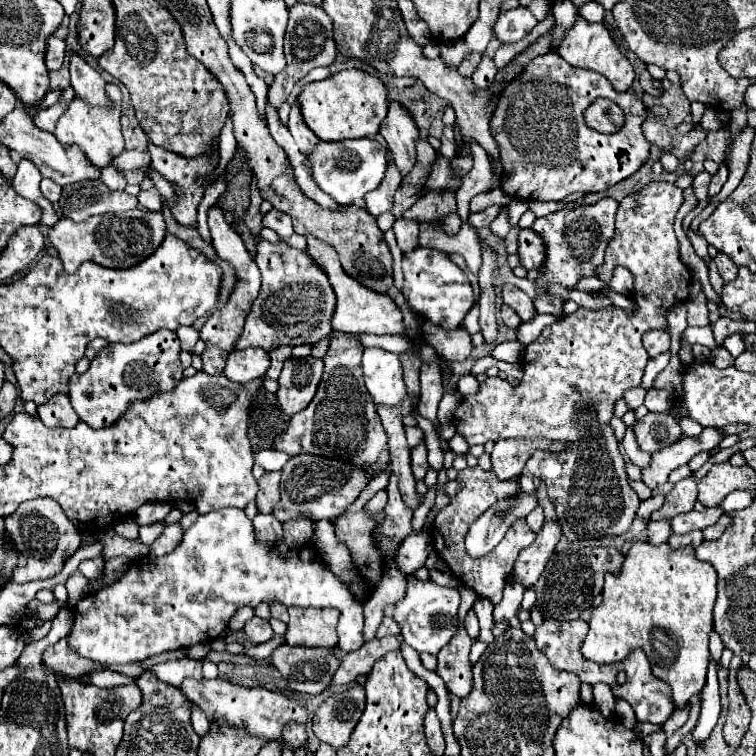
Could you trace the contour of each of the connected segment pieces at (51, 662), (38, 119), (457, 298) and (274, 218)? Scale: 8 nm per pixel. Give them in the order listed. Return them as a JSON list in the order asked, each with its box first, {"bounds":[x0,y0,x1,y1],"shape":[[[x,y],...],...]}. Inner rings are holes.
[{"bounds":[42,637,104,677],"shape":[[[64,637],[56,645],[48,647],[42,661],[46,667],[60,671],[60,673],[66,673],[70,677],[78,677],[82,673],[104,669],[104,665],[100,665],[96,661],[88,661],[86,657],[76,657],[76,653],[72,653],[72,649],[68,649],[68,637]]]},{"bounds":[34,103,68,131],"shape":[[[56,103],[52,107],[48,107],[46,111],[40,111],[38,115],[34,115],[34,125],[42,131],[52,131],[56,127],[56,121],[60,119],[60,115],[66,111],[68,103]]]},{"bounds":[402,247,474,331],"shape":[[[416,247],[414,251],[402,255],[402,273],[404,273],[402,295],[416,313],[420,313],[426,321],[446,331],[460,327],[464,315],[474,305],[474,295],[466,273],[450,259],[448,253],[428,247]]]},{"bounds":[262,209,294,241],"shape":[[[276,209],[268,211],[262,221],[264,221],[264,227],[274,229],[280,235],[280,239],[284,239],[284,241],[294,233],[292,231],[292,219],[282,211],[276,211]]]}]

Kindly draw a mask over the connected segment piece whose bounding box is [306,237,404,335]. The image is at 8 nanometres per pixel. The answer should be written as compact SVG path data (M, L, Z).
M306 237L308 241L308 255L316 265L320 265L336 293L336 313L332 315L332 329L334 331L344 331L344 333L374 333L374 335L384 335L384 333L404 333L402 325L402 313L396 307L396 303L386 295L386 293L372 293L372 289L364 289L358 281L352 281L340 269L340 259L336 257L336 251L330 245L324 245L324 241L316 241L316 237Z

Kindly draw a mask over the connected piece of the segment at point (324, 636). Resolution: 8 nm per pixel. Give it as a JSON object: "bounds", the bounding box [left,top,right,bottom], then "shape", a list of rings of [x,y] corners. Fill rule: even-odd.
{"bounds":[286,607,340,647],"shape":[[[290,607],[288,611],[290,611],[288,633],[286,633],[288,645],[334,647],[338,643],[336,623],[338,623],[340,613],[336,609]]]}

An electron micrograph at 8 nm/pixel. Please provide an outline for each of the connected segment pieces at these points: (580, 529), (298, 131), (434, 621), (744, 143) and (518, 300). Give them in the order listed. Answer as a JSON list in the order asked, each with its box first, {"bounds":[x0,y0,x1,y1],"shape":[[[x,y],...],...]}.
[{"bounds":[454,181,690,541],"shape":[[[648,181],[644,187],[632,191],[618,207],[618,213],[616,213],[616,235],[612,237],[612,241],[608,243],[608,249],[606,249],[606,257],[604,257],[604,263],[596,269],[596,277],[602,279],[602,281],[610,281],[612,275],[614,275],[614,269],[618,265],[626,267],[630,273],[632,273],[632,279],[634,279],[634,297],[630,295],[630,299],[634,299],[636,303],[636,309],[634,311],[626,311],[626,309],[620,309],[620,307],[602,307],[598,311],[592,311],[592,309],[584,309],[584,307],[578,307],[576,313],[572,315],[566,315],[562,321],[550,325],[550,327],[544,327],[542,335],[530,343],[526,347],[526,353],[524,353],[524,377],[520,381],[520,385],[512,387],[510,383],[502,381],[500,377],[488,377],[484,383],[480,383],[480,391],[476,395],[470,395],[470,397],[462,397],[462,403],[458,405],[456,413],[454,413],[454,425],[456,425],[456,431],[462,433],[466,437],[466,441],[470,445],[484,445],[486,441],[498,441],[498,439],[518,439],[518,437],[540,437],[540,439],[550,439],[550,441],[560,441],[560,443],[566,443],[568,447],[564,451],[558,451],[558,453],[552,453],[552,451],[542,451],[538,449],[536,453],[532,453],[532,457],[528,459],[528,471],[534,475],[534,477],[540,477],[546,487],[548,487],[548,497],[550,501],[556,505],[556,515],[558,515],[558,521],[562,521],[562,531],[564,535],[574,541],[574,539],[598,539],[598,537],[604,537],[604,535],[622,535],[628,531],[628,527],[632,525],[632,519],[640,507],[640,497],[636,495],[636,491],[630,487],[628,483],[628,473],[626,473],[626,463],[618,451],[618,441],[610,429],[610,419],[614,417],[614,403],[618,399],[624,397],[624,391],[632,389],[632,387],[638,387],[640,381],[642,381],[642,375],[644,375],[644,367],[648,363],[648,353],[642,345],[642,335],[652,329],[652,327],[668,327],[668,319],[666,319],[666,313],[678,305],[678,301],[686,301],[688,297],[688,285],[690,285],[690,271],[688,267],[684,265],[682,257],[680,257],[680,245],[678,245],[678,239],[674,235],[674,217],[682,205],[684,197],[682,197],[682,189],[668,183],[668,181]]]},{"bounds":[288,101,318,155],"shape":[[[298,101],[292,105],[288,129],[304,155],[308,155],[312,151],[312,147],[318,143],[318,137],[312,133],[312,129],[308,129],[308,125],[304,125],[304,119],[300,117],[300,103]]]},{"bounds":[394,577,460,655],"shape":[[[408,577],[408,589],[406,597],[396,603],[394,619],[402,627],[402,639],[414,647],[418,653],[430,653],[436,655],[456,633],[456,615],[458,615],[458,603],[460,595],[456,589],[440,587],[432,581],[418,581],[414,577]]]},{"bounds":[708,127,754,205],"shape":[[[744,127],[742,133],[734,139],[734,145],[732,145],[732,151],[730,151],[730,175],[728,175],[728,181],[724,183],[724,187],[720,189],[718,195],[710,197],[708,203],[710,205],[718,205],[722,201],[726,201],[730,197],[730,193],[738,187],[738,183],[742,181],[744,173],[746,173],[746,167],[748,167],[748,157],[750,157],[750,143],[754,139],[754,129],[752,127]]]},{"bounds":[502,283,538,321],"shape":[[[506,283],[506,285],[502,287],[502,299],[504,299],[506,305],[510,305],[510,307],[518,313],[518,317],[520,317],[522,321],[532,321],[532,319],[538,315],[538,313],[536,313],[536,307],[534,307],[534,303],[532,303],[532,299],[530,299],[524,291],[516,289],[516,287],[510,285],[510,283]]]}]

